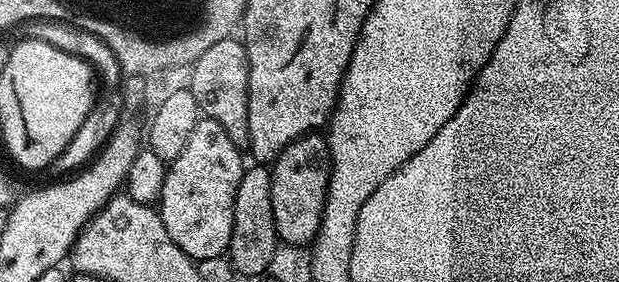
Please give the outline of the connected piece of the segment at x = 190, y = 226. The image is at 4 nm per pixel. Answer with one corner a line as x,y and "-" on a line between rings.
203,116
195,124
183,152
179,152
179,156
175,156
175,160
168,163
163,192
159,199
159,213
163,228
167,228
167,236
171,236
171,240
175,240
179,248
183,248
188,258
202,262
208,258
220,258
228,251
235,212
235,192
239,188
243,169
241,154
242,149
234,144
227,132
223,132
222,126

